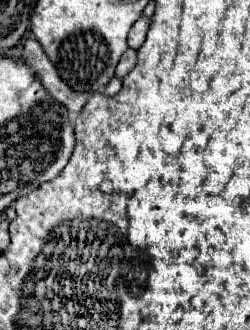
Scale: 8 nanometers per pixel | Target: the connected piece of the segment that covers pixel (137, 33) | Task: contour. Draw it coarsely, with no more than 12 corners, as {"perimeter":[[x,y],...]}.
{"perimeter":[[138,19],[130,29],[128,45],[140,49],[150,19]]}

